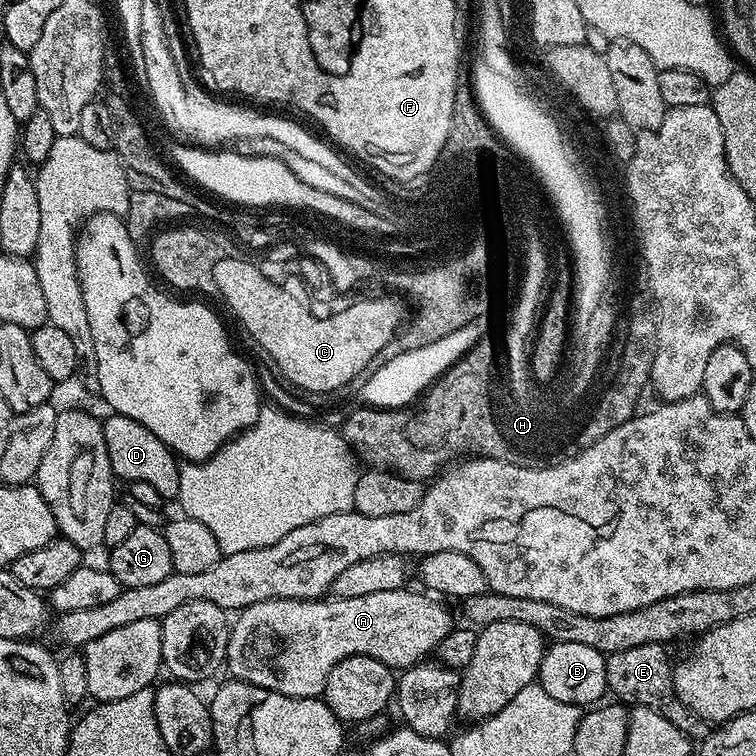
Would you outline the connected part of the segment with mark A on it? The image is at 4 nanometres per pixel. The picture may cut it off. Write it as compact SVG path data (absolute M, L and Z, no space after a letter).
M407 587L398 590L381 590L378 594L366 594L362 598L317 598L315 600L267 600L266 602L258 602L251 604L249 608L239 609L240 616L231 621L230 631L228 633L228 655L226 657L226 672L229 677L244 680L248 684L253 684L259 688L266 690L274 690L283 696L293 696L294 698L317 698L323 697L324 687L326 686L326 678L330 678L330 670L334 670L334 666L338 666L338 662L342 662L351 656L369 656L378 662L382 662L387 668L393 670L403 670L412 668L414 665L421 663L425 658L437 651L440 643L452 633L454 621L452 621L452 612L447 608L447 603L441 602L439 599L433 598L431 595L420 592L408 592Z

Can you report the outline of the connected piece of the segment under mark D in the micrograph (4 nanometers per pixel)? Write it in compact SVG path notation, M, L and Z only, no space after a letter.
M108 414L108 417L103 417L102 423L106 438L106 454L110 458L113 477L120 482L150 482L150 486L158 490L161 501L175 501L180 464L174 453L157 436L150 434L150 430L142 426L142 422L134 422L134 418Z

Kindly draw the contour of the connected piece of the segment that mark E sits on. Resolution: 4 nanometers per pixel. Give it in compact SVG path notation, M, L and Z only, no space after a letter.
M647 644L646 646L630 646L630 650L618 650L617 652L607 653L606 656L606 682L608 692L617 701L623 702L628 706L637 708L649 708L658 714L662 714L678 730L682 730L688 739L693 742L703 742L714 732L713 726L708 724L705 717L693 712L688 705L680 701L680 693L676 690L674 679L674 668L668 661L669 649L663 644Z

